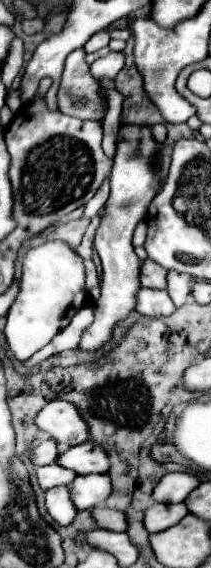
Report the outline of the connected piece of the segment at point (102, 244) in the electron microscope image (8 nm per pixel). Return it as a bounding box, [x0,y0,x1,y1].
[80,124,162,350]

